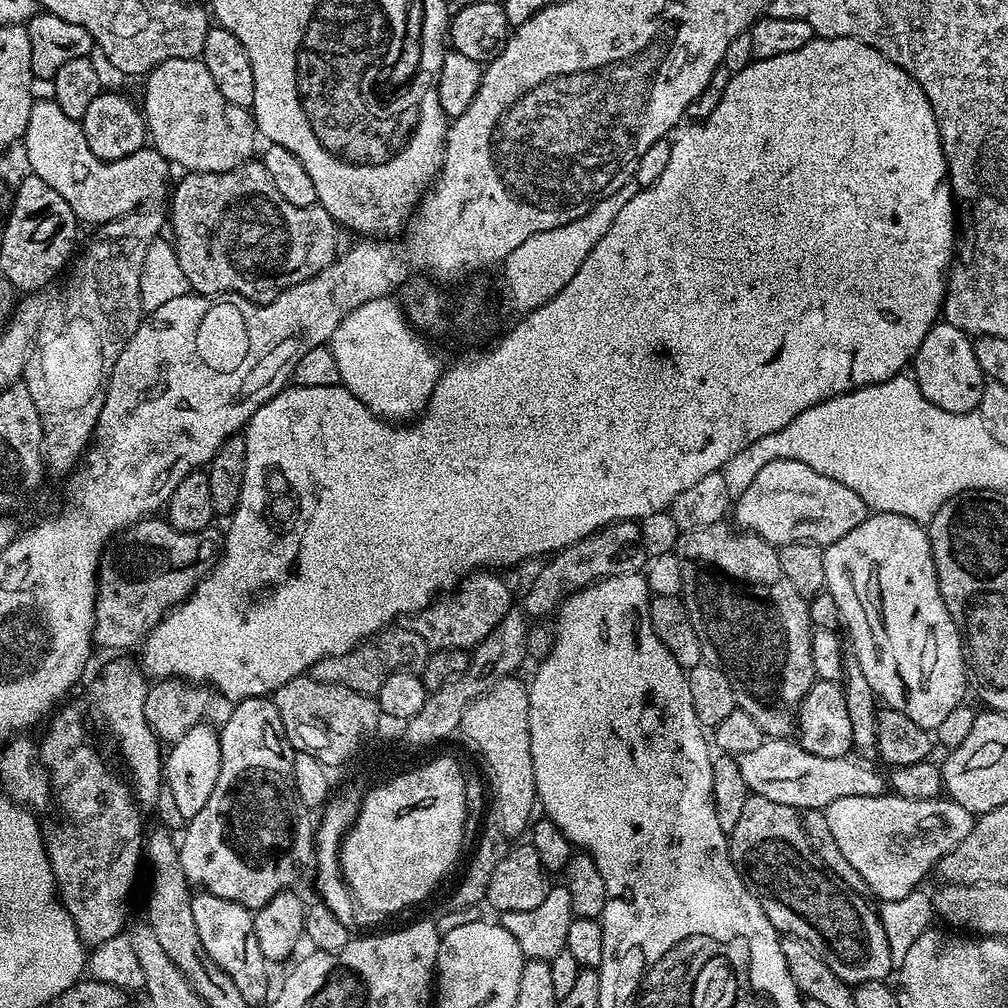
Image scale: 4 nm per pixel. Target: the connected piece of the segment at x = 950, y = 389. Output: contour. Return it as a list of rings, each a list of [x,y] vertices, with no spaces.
[[[937,322],[922,338],[914,357],[914,379],[922,394],[938,410],[951,412],[975,412],[980,407],[982,390],[986,383],[984,372],[978,366],[978,358],[974,358],[973,337],[968,336],[958,326],[950,326]]]

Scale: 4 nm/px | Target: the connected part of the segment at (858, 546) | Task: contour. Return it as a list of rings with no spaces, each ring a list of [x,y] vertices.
[[[869,514],[850,534],[842,534],[838,542],[824,548],[824,569],[826,591],[834,594],[840,619],[846,628],[848,624],[851,651],[862,666],[862,674],[866,674],[870,692],[881,696],[887,707],[902,710],[917,729],[935,730],[950,710],[965,703],[964,687],[969,687],[970,677],[960,630],[946,610],[946,602],[942,602],[925,525],[902,514]]]

